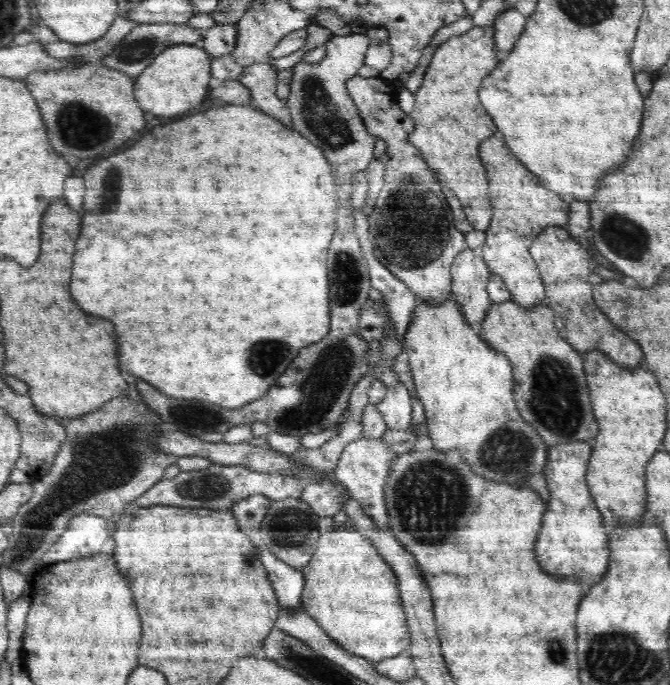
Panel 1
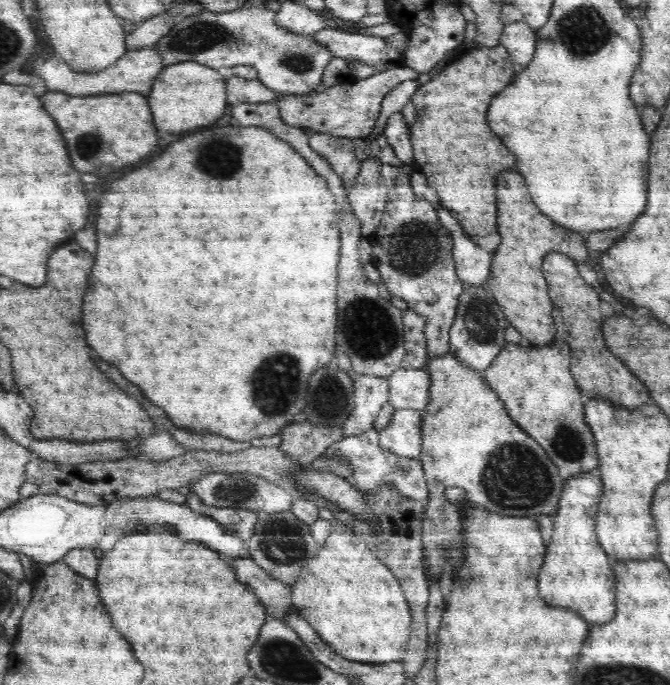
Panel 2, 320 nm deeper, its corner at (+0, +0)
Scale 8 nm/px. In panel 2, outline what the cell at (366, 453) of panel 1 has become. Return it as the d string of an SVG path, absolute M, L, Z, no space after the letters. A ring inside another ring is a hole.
M395 409L390 424L379 431L380 449L408 458L419 458L423 412Z

